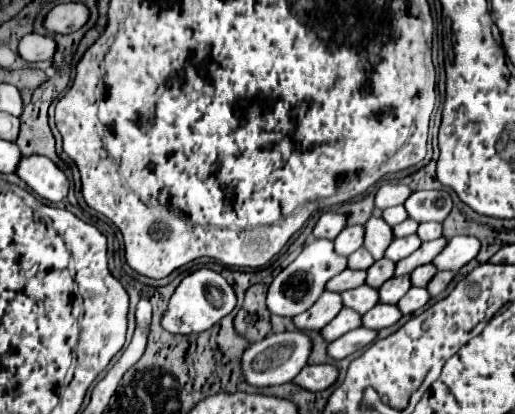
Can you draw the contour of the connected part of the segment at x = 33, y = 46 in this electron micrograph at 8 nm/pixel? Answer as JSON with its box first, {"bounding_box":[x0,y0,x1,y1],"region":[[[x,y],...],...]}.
{"bounding_box":[19,34,55,60],"region":[[[27,34],[21,38],[19,42],[19,54],[29,60],[51,60],[55,54],[55,40],[49,36],[41,36],[41,34]]]}

